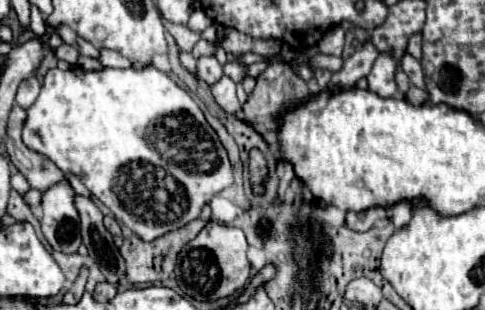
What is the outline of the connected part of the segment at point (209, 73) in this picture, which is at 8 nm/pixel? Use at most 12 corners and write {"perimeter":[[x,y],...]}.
{"perimeter":[[214,56],[198,58],[198,76],[206,84],[222,78],[222,66]]}

